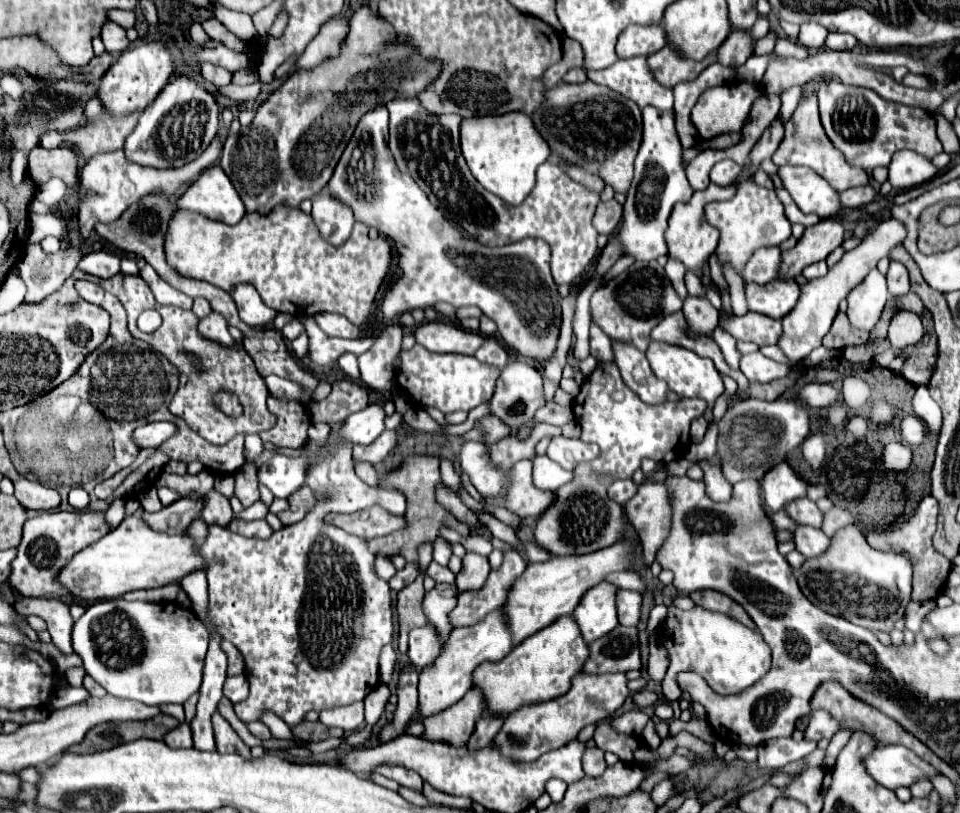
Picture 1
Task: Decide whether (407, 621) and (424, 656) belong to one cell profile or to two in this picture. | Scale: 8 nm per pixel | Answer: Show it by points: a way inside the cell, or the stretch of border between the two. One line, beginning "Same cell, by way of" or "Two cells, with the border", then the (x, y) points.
Two cells, with the border (406, 654), (408, 652), (409, 634), (415, 628), (420, 628), (422, 627), (422, 625), (427, 625), (428, 623)

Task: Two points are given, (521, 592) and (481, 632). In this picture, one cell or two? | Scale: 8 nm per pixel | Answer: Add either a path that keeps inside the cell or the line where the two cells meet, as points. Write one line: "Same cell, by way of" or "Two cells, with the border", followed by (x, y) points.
Two cells, with the border (504, 605), (505, 612), (509, 617), (509, 626), (510, 629), (513, 631), (514, 643), (516, 645)

